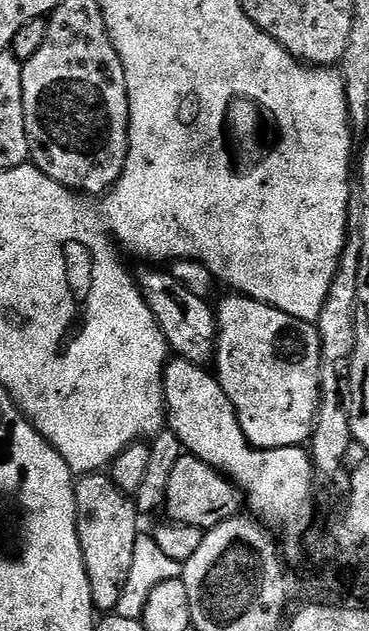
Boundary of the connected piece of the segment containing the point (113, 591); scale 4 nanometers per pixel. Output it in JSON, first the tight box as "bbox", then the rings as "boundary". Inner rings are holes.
{"bbox":[75,471,141,615],"boundary":[[[103,471],[82,474],[75,481],[75,510],[79,516],[77,531],[91,598],[96,610],[107,615],[117,609],[125,583],[128,582],[134,547],[141,534],[141,517],[134,500],[122,493],[110,475]]]}

